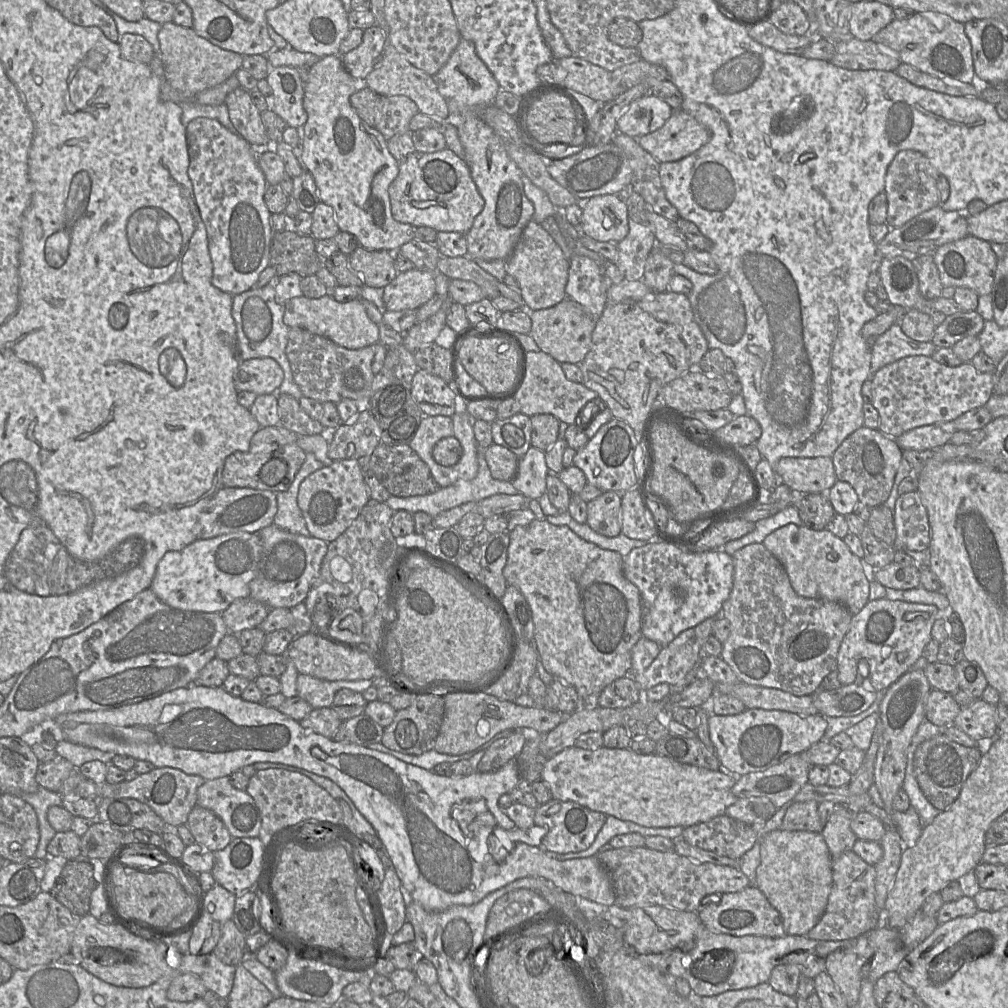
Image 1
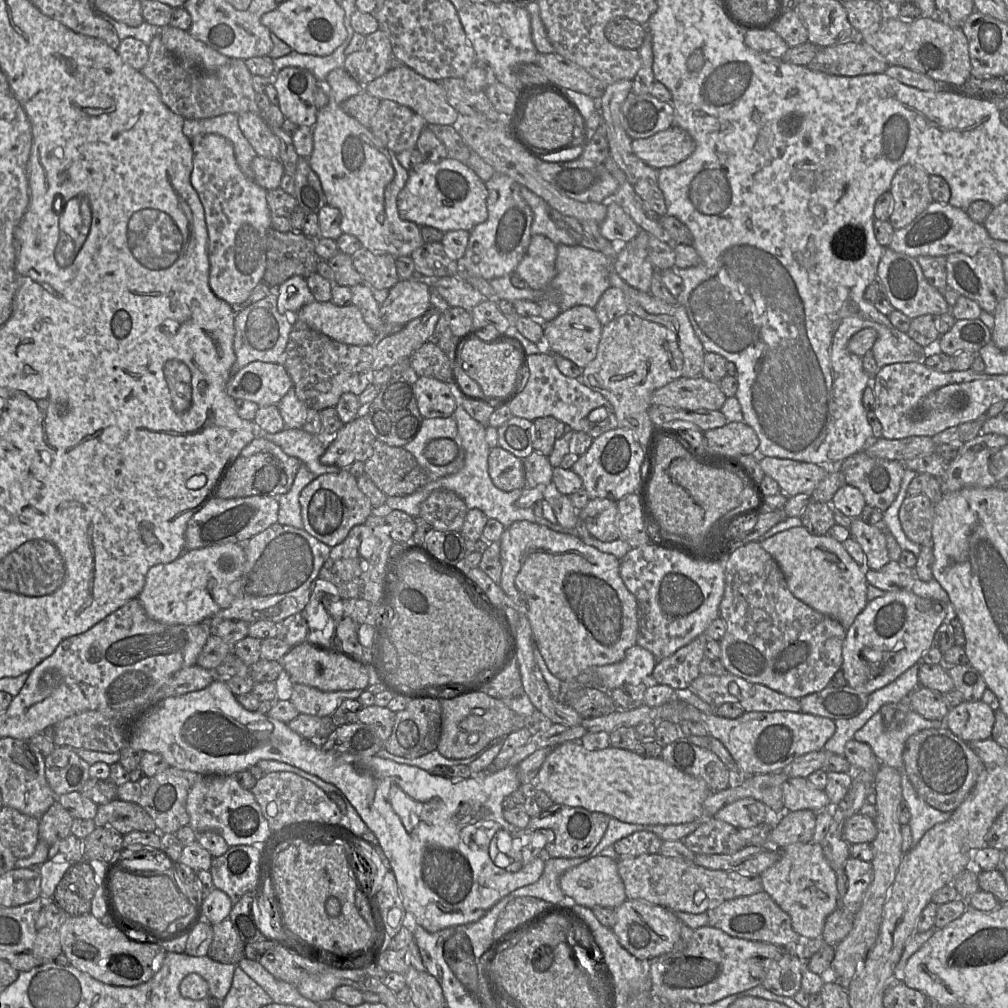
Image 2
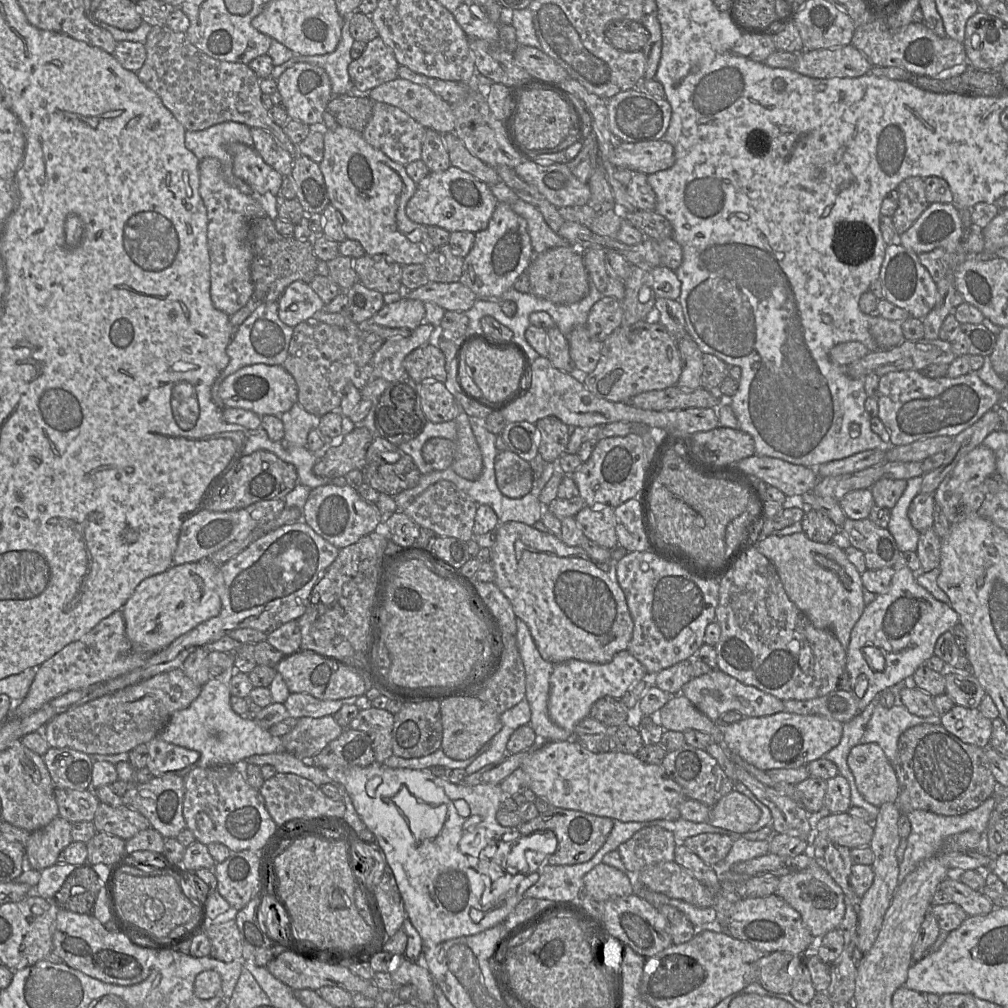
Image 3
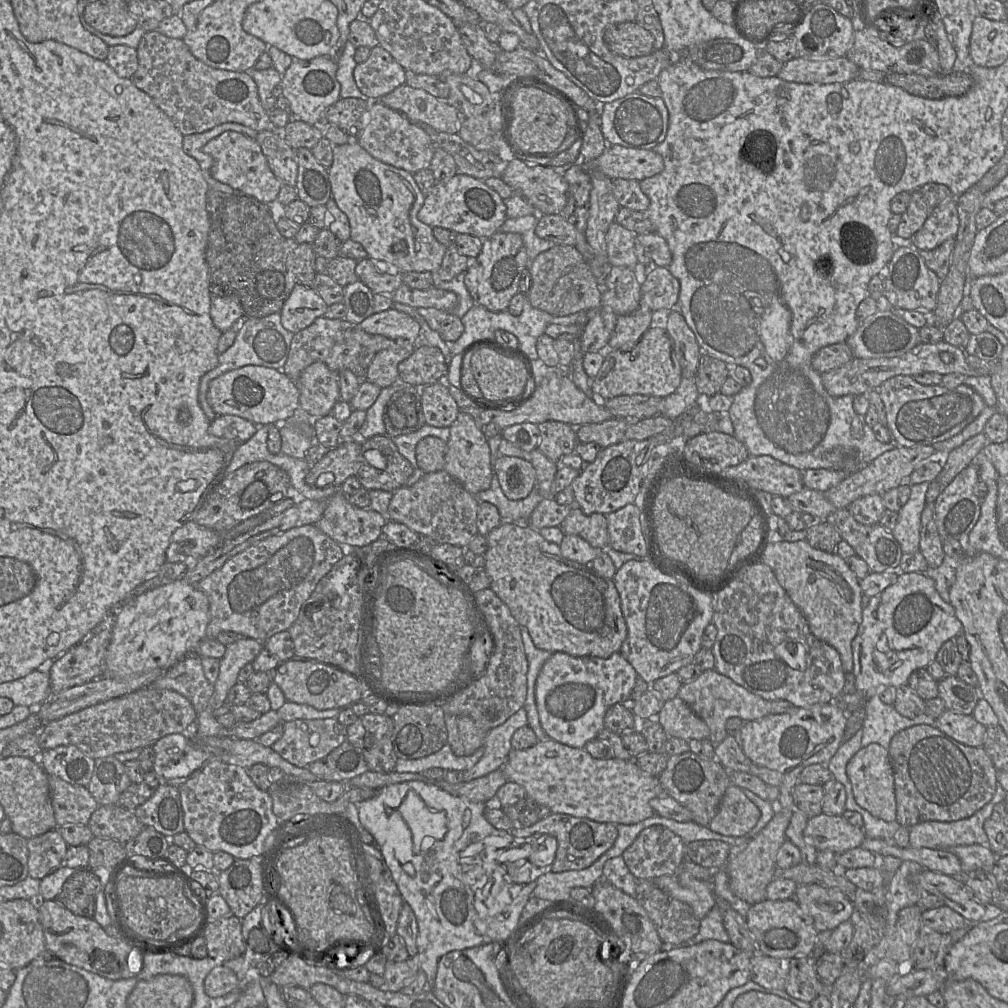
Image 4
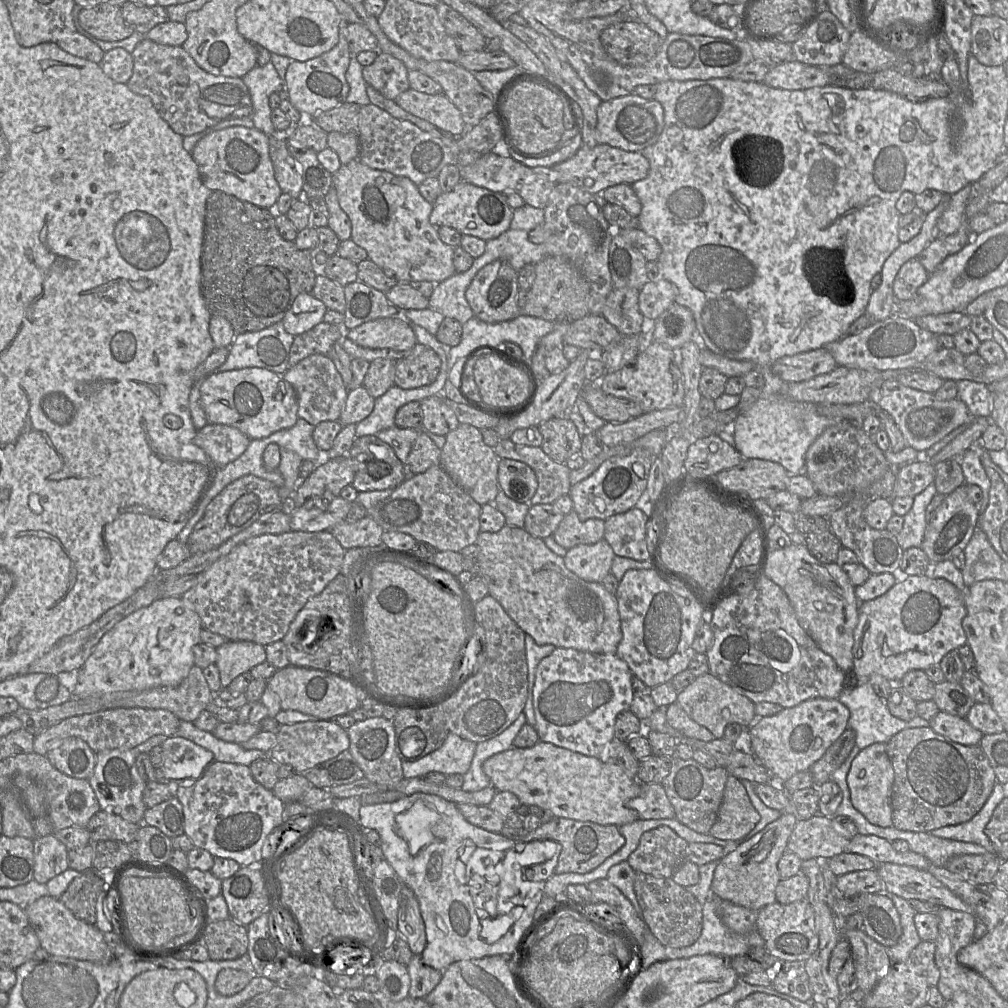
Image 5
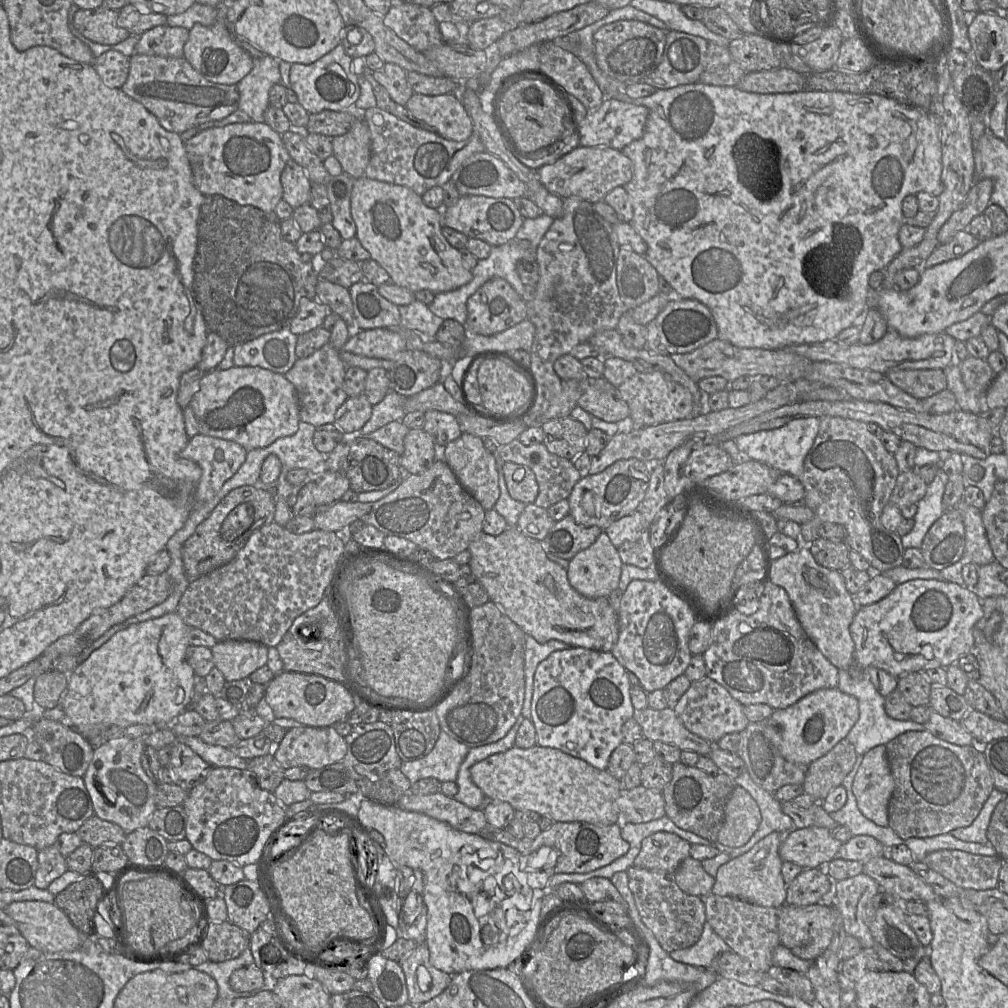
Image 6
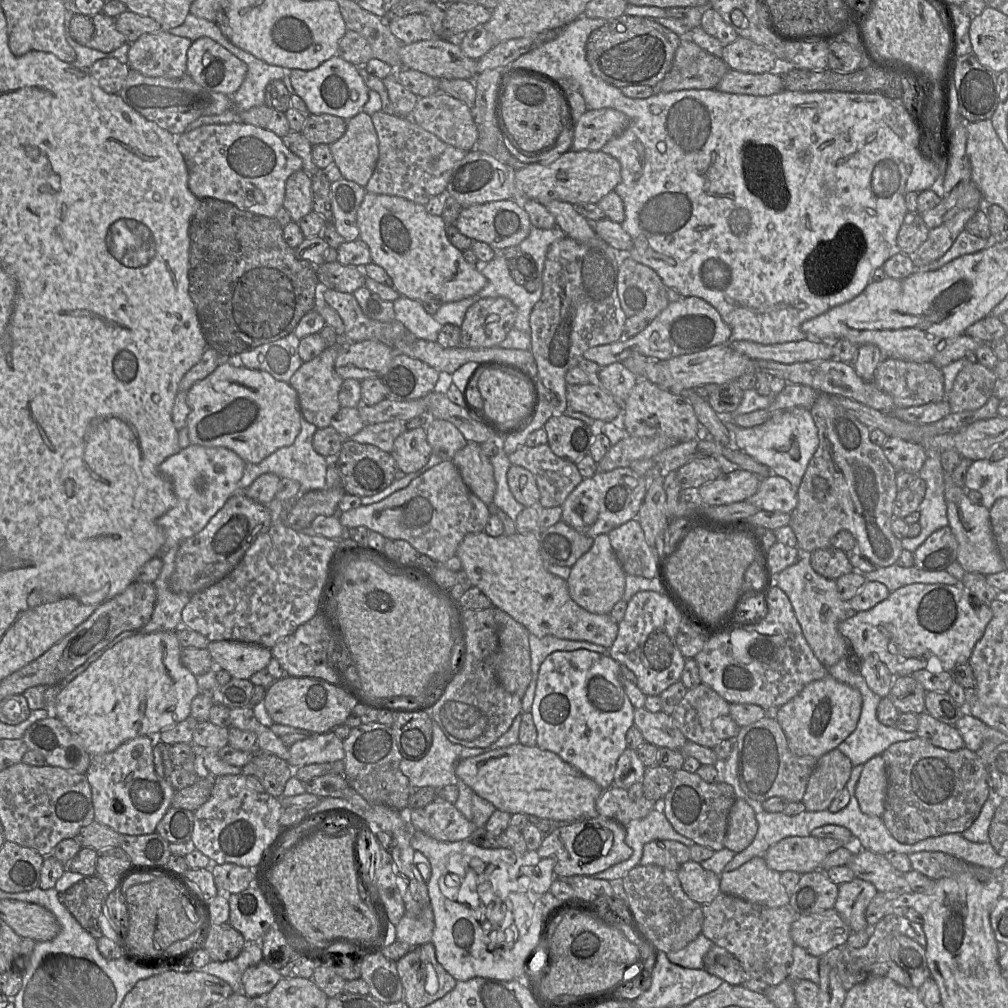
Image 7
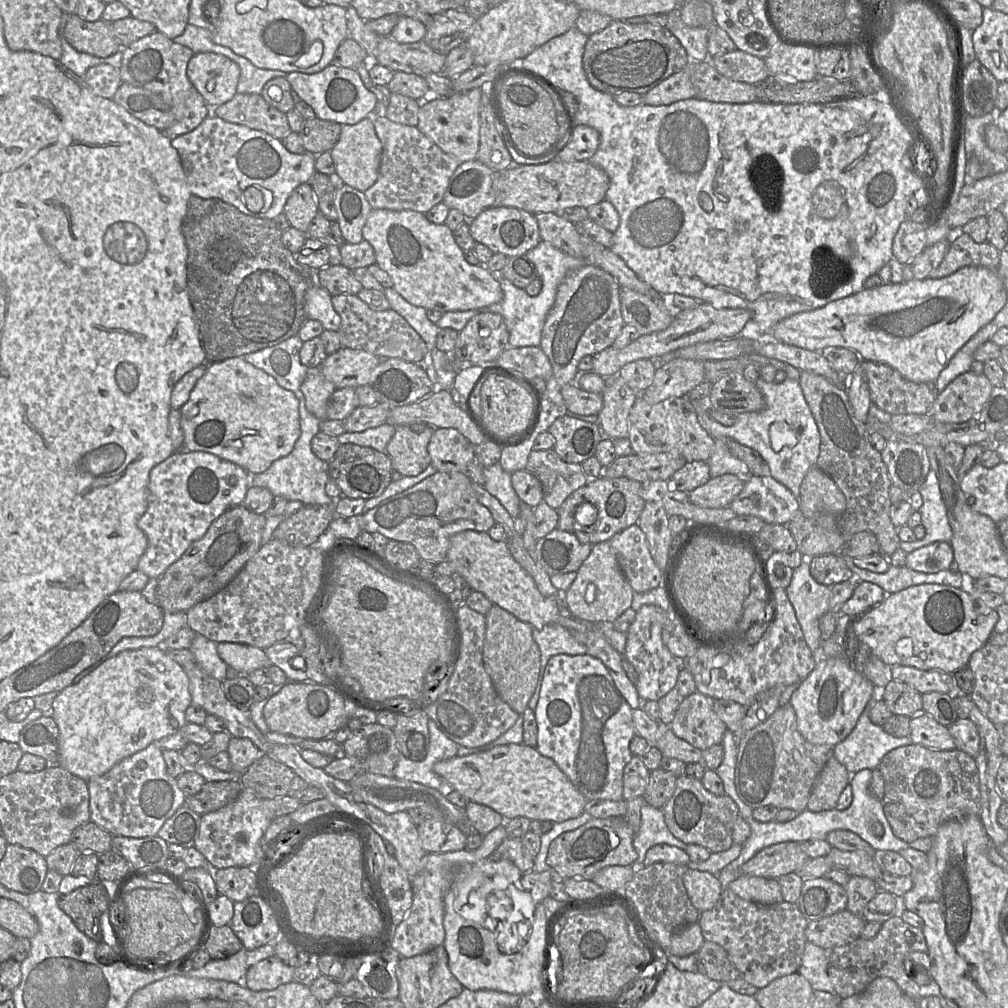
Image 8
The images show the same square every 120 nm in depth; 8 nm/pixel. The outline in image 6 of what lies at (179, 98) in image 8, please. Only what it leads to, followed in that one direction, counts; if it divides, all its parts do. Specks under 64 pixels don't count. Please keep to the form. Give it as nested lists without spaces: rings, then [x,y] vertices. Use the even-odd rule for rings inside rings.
[[[168,25],[156,26],[139,36],[135,53],[163,56],[184,57],[184,45],[189,38],[189,30]]]

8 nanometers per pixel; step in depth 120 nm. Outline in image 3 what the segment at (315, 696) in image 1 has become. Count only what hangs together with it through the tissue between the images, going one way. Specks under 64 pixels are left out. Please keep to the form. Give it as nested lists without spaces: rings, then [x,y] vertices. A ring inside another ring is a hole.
[[[290,693],[283,703],[290,717],[312,717],[319,718],[333,715],[343,705],[355,704],[357,697],[349,697],[339,700],[321,700],[307,693]]]

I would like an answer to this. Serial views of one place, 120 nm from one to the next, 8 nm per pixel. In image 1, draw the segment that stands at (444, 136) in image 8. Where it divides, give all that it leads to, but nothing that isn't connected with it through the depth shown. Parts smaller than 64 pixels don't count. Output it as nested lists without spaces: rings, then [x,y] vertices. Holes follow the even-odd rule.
[[[389,34],[381,57],[376,62],[374,69],[361,83],[381,96],[407,96],[417,105],[419,112],[425,115],[438,116],[442,119],[449,116],[448,104],[439,93],[433,76],[416,68],[398,53],[389,42]]]

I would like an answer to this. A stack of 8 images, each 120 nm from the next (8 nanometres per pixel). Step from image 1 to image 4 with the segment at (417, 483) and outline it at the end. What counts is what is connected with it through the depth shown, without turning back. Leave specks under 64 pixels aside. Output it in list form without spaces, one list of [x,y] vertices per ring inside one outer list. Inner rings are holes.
[[[388,435],[362,440],[361,466],[356,475],[362,487],[394,492],[406,484],[413,471]]]

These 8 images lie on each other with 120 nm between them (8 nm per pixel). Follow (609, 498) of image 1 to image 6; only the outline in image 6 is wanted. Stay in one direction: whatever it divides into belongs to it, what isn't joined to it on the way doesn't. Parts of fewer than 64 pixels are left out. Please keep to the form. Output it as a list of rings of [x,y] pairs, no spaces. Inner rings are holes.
[[[568,514],[560,521],[555,522],[542,542],[543,550],[548,548],[557,557],[570,561],[578,552],[591,546],[602,532],[597,526],[584,527],[575,523],[573,517]]]

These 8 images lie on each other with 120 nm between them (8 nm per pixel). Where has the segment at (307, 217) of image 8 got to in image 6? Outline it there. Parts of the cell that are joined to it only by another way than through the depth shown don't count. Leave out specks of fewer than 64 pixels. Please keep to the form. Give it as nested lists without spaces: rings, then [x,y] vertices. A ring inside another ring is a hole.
[[[290,159],[280,176],[283,197],[293,209],[309,203],[311,182],[305,170]]]

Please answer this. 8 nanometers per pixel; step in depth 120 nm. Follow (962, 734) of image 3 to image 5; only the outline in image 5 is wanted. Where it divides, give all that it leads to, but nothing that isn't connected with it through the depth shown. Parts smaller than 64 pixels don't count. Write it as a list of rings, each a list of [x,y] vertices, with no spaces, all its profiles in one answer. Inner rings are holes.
[[[941,711],[930,721],[930,727],[938,734],[966,746],[979,745],[983,737],[983,734],[974,728],[966,718]]]

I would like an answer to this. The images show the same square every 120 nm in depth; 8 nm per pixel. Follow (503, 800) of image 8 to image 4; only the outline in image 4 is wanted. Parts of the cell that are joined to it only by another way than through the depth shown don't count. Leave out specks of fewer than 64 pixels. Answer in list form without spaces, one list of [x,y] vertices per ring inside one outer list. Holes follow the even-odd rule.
[[[555,740],[538,741],[523,750],[511,750],[501,768],[508,781],[521,785],[527,797],[550,809],[552,813],[588,818],[599,823],[632,825],[655,815],[650,800],[664,792],[659,777],[642,771],[632,760],[596,759],[584,748],[573,748]]]

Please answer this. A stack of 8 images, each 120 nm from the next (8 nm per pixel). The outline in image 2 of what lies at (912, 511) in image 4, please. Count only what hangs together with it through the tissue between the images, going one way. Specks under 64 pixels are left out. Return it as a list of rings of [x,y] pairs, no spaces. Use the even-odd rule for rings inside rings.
[[[905,470],[901,481],[901,486],[897,497],[888,509],[883,512],[884,528],[889,531],[897,541],[901,550],[907,550],[914,556],[918,556],[921,546],[910,541],[901,528],[899,521],[899,509],[907,494],[907,489],[911,481],[918,475],[913,470]]]

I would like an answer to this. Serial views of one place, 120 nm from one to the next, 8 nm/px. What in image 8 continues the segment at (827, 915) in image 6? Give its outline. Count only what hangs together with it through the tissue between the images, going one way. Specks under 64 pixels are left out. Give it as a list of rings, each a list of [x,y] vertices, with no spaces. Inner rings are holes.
[[[843,910],[819,920],[809,921],[805,936],[808,942],[831,951],[858,939],[865,924],[862,916]]]

